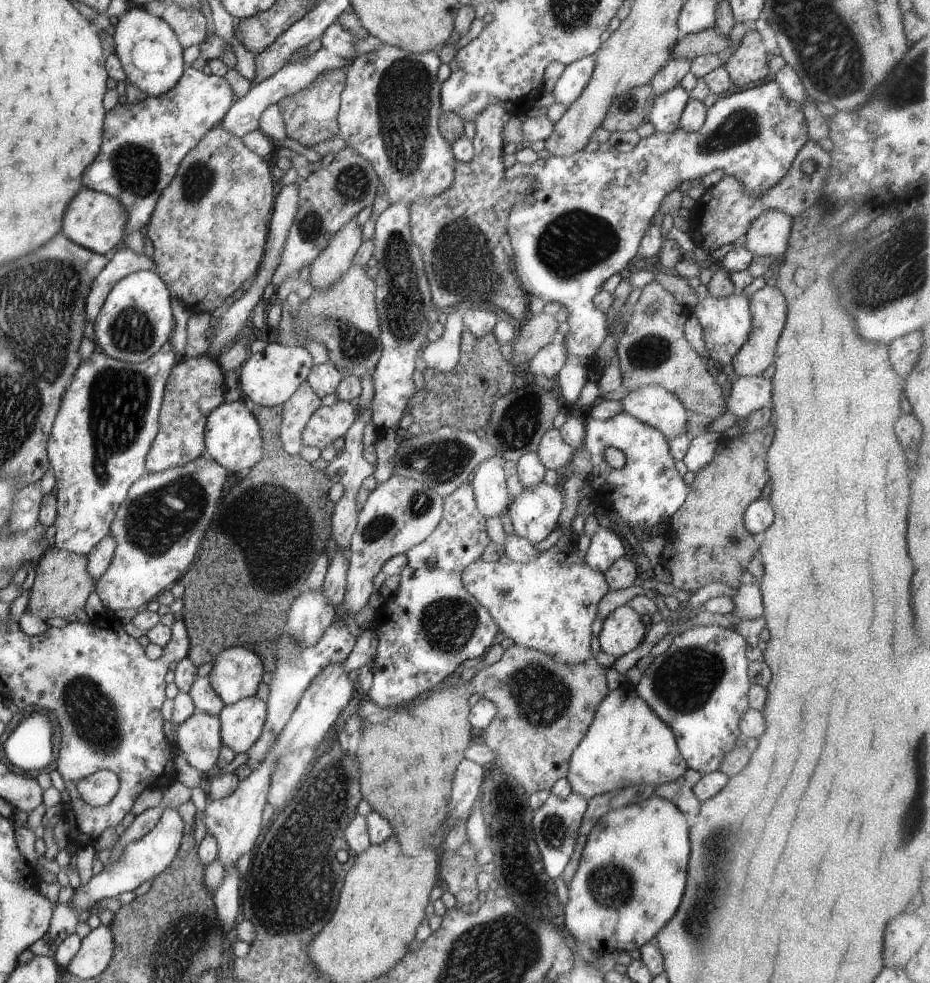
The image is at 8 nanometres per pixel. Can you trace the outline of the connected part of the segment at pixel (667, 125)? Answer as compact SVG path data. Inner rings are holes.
M679 85L654 96L647 102L645 122L649 122L656 132L670 133L677 129L679 117L690 99Z

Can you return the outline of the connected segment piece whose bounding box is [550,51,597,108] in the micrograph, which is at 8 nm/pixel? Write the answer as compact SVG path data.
M597 51L565 65L565 70L557 78L553 90L550 90L553 94L553 102L559 102L567 108L581 94L581 91L589 82L589 78L591 78L591 74L593 74L596 56Z

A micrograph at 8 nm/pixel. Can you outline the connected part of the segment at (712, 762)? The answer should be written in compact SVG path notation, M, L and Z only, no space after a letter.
M692 626L686 628L683 632L677 633L673 636L669 648L663 652L662 655L657 655L651 661L651 664L647 666L647 669L642 673L639 683L634 686L637 696L649 705L649 708L657 715L657 718L664 722L669 730L675 737L677 748L683 760L686 762L686 766L689 769L693 769L695 772L704 775L711 771L717 771L721 760L725 758L725 754L729 752L733 747L737 746L736 741L741 736L738 728L739 717L748 709L748 690L752 685L749 683L749 676L747 676L747 666L749 666L749 658L745 657L745 650L747 649L745 641L739 636L734 629L723 629L718 626Z

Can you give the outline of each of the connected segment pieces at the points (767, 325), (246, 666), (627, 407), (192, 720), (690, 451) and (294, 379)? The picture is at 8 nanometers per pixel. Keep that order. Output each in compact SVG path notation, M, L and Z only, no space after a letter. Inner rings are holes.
M768 285L753 292L748 299L751 311L751 328L747 340L732 360L733 370L737 377L759 375L772 363L775 345L781 330L783 330L787 310L787 302L785 302L783 294L777 288Z
M227 646L213 660L207 674L209 684L223 704L233 704L255 694L261 682L263 664L253 652Z
M661 386L629 391L620 400L623 413L659 430L666 439L687 433L687 414L681 401Z
M193 711L193 714L179 724L177 730L173 732L174 748L179 754L185 756L189 765L204 774L217 760L219 748L222 746L219 732L220 722L218 716Z
M701 432L689 441L689 446L685 450L685 455L681 459L686 466L686 470L696 472L703 465L712 463L716 444L724 435L719 432Z
M268 338L268 342L260 352L248 354L242 365L237 369L240 394L254 404L272 407L282 405L297 386L306 380L313 363L309 352L303 347L287 347Z

